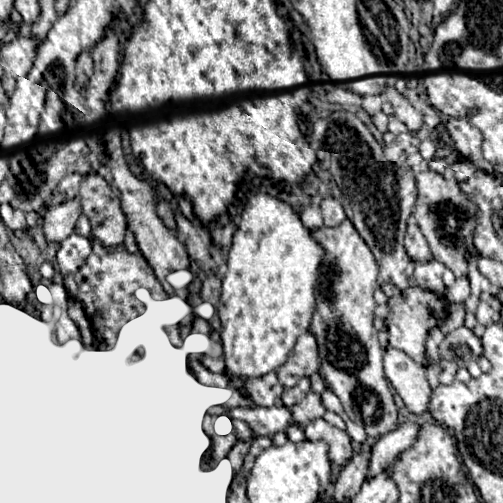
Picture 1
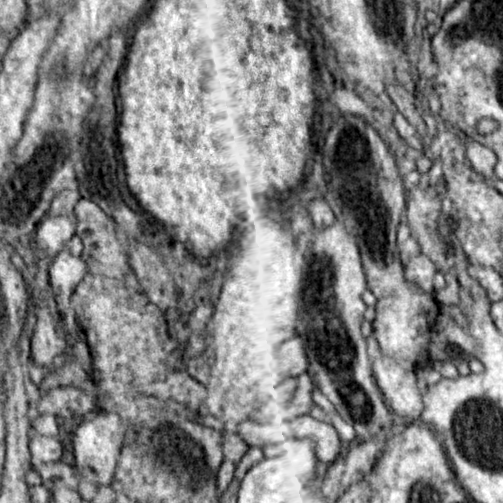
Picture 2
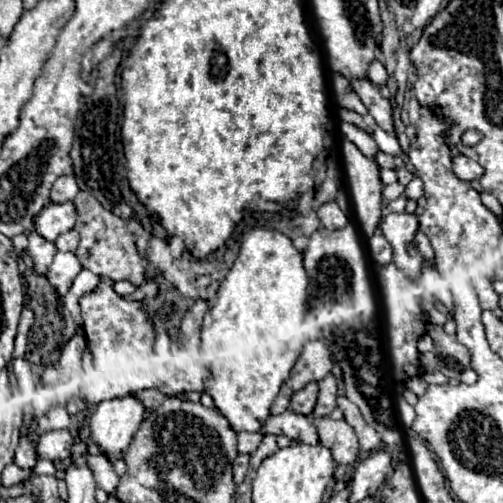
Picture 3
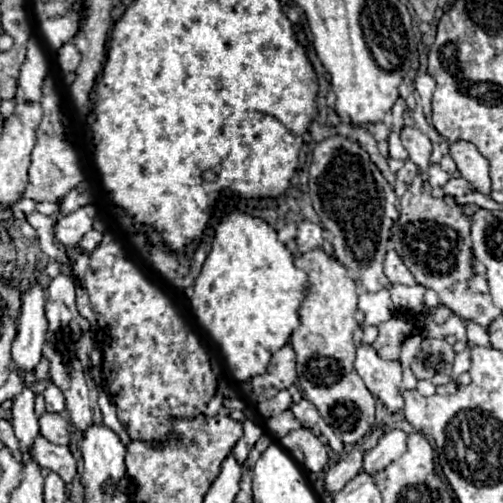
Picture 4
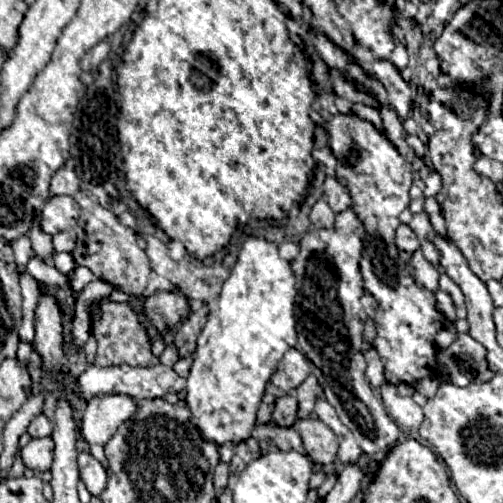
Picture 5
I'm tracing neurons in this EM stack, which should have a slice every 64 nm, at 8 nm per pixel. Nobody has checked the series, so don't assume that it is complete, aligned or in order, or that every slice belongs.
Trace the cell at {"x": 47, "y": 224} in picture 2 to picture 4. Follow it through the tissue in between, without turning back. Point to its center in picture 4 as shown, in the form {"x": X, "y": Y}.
{"x": 72, "y": 228}

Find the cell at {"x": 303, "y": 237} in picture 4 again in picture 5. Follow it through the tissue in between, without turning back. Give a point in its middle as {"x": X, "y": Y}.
{"x": 322, "y": 216}

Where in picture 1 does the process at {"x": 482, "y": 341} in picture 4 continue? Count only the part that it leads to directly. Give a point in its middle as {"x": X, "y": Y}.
{"x": 485, "y": 315}

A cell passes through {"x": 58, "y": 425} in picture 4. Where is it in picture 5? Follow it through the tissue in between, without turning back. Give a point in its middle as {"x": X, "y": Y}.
{"x": 38, "y": 454}

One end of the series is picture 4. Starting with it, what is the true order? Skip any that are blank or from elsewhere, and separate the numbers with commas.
4, 1, 2, 3, 5

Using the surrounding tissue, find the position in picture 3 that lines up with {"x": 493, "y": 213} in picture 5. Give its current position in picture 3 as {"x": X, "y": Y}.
{"x": 474, "y": 217}

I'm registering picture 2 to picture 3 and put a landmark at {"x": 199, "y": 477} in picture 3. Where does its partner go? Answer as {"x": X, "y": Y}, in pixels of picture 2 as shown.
{"x": 183, "y": 488}

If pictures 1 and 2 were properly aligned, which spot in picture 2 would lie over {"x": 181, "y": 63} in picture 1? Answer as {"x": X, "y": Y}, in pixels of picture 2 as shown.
{"x": 190, "y": 46}

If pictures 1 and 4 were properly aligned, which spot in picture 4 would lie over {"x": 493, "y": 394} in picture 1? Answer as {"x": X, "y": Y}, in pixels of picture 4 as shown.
{"x": 473, "y": 406}

